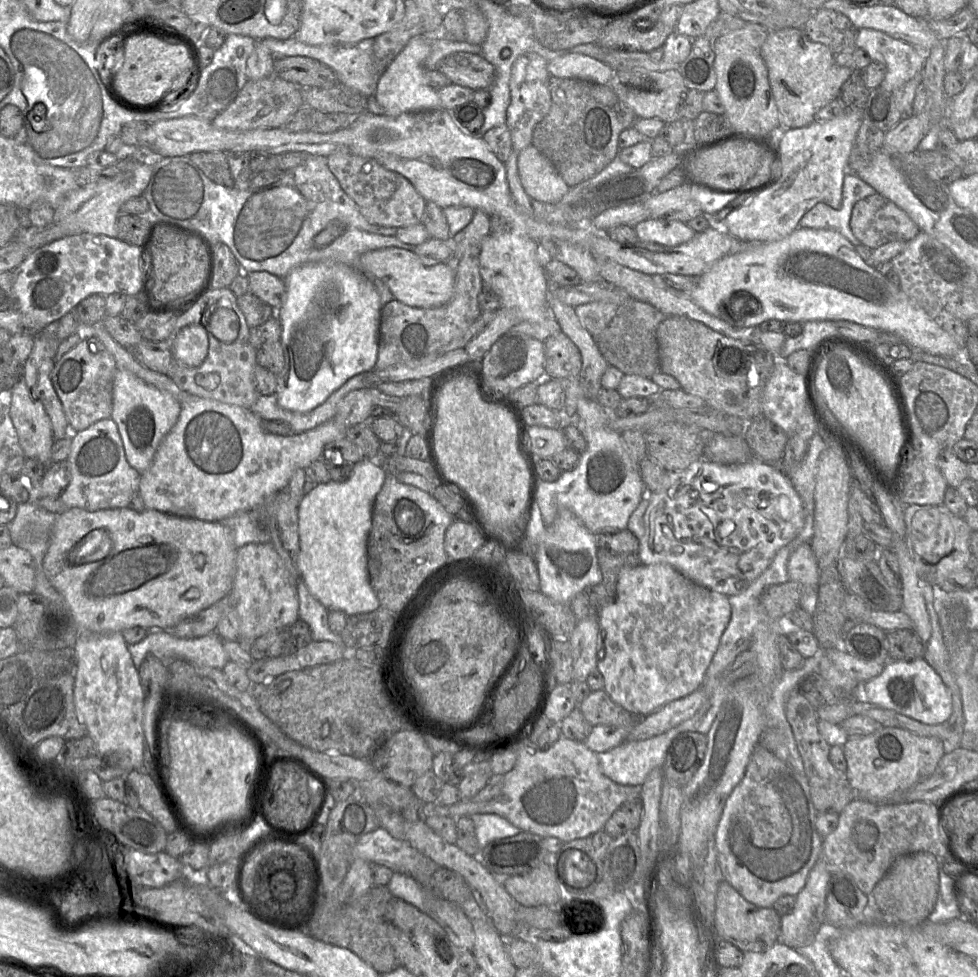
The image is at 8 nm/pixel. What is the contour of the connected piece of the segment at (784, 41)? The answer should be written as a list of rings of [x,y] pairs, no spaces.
[[[801,29],[769,31],[761,56],[784,128],[801,128],[815,121],[817,112],[839,97],[841,86],[851,74],[851,68],[836,64],[835,55],[827,46],[810,41]]]

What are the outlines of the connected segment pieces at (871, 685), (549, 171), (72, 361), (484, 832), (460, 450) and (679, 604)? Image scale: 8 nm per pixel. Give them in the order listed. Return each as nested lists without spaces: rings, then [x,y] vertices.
[[[925,658],[909,662],[890,660],[881,674],[862,683],[862,696],[873,704],[925,724],[947,723],[953,712],[952,698],[947,687]]]
[[[533,144],[520,151],[518,172],[525,192],[538,201],[557,204],[569,190],[551,161]]]
[[[97,338],[81,340],[74,348],[56,359],[50,378],[71,431],[81,431],[99,420],[111,418],[113,384],[117,370],[114,357]]]
[[[476,813],[470,817],[475,825],[480,849],[495,839],[514,836],[522,831],[498,814]]]
[[[459,376],[446,382],[437,396],[438,419],[434,442],[447,478],[459,486],[477,507],[486,534],[512,548],[522,540],[522,528],[529,514],[533,489],[530,454],[516,429],[511,413],[503,406],[484,402],[474,380]]]
[[[640,564],[636,567],[622,567],[618,574],[616,596],[608,605],[598,611],[599,621],[599,660],[597,669],[604,678],[604,690],[617,704],[627,709],[636,717],[644,717],[664,705],[679,700],[698,690],[705,678],[706,671],[718,649],[721,637],[731,617],[729,596],[705,588],[676,570],[669,564]]]

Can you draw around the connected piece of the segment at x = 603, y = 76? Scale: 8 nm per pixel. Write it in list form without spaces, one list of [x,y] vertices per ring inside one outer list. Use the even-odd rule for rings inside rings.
[[[567,53],[547,62],[549,74],[557,78],[571,78],[608,84],[614,72],[602,62],[584,54]]]

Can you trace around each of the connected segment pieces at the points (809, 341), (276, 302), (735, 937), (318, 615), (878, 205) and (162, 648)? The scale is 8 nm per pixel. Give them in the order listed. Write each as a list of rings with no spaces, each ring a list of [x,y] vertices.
[[[807,321],[803,323],[802,333],[796,337],[786,337],[779,359],[786,359],[798,350],[807,350],[814,354],[825,342],[849,342],[847,336],[840,334],[835,321]]]
[[[265,271],[244,273],[248,279],[249,291],[279,309],[284,301],[286,286],[284,279]]]
[[[725,880],[719,884],[714,928],[720,938],[734,944],[742,952],[762,952],[778,940],[780,927],[781,916],[773,908],[759,907],[749,902]]]
[[[301,575],[296,584],[296,596],[299,619],[308,624],[312,641],[329,641],[345,648],[341,636],[329,628],[329,611],[309,593]]]
[[[878,193],[854,205],[850,227],[860,243],[872,250],[893,241],[909,242],[920,231],[905,211]]]
[[[149,629],[148,635],[135,644],[128,645],[132,661],[138,669],[148,655],[161,661],[183,659],[193,664],[201,664],[223,669],[230,660],[223,640],[216,632],[197,638],[179,638],[169,630]]]

